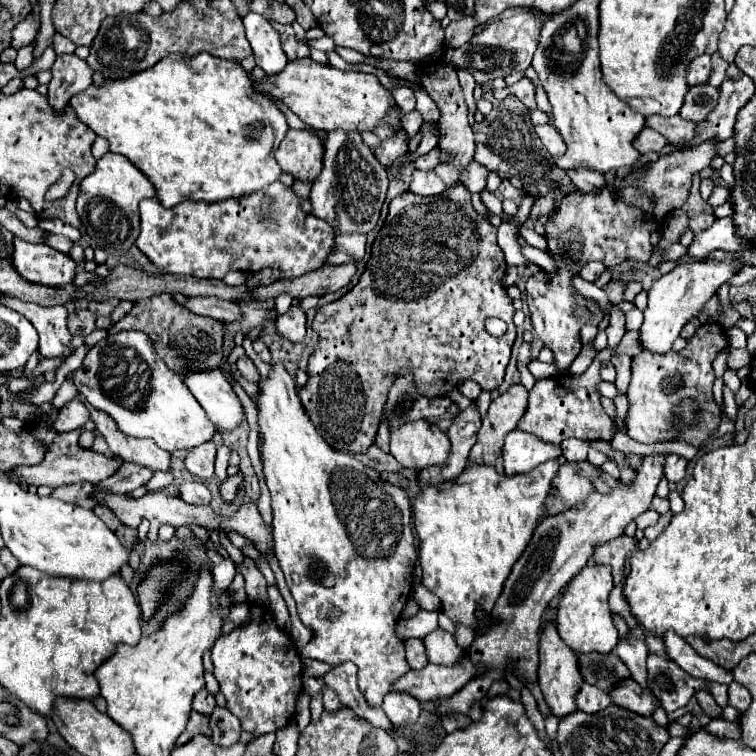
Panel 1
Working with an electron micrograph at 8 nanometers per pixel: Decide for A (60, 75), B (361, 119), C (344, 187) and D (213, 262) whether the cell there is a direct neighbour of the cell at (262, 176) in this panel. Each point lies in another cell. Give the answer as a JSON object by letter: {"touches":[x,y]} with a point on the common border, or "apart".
{"A":{"touches":[80,92]},"B":{"touches":[260,92]},"C":"apart","D":{"touches":[206,203]}}

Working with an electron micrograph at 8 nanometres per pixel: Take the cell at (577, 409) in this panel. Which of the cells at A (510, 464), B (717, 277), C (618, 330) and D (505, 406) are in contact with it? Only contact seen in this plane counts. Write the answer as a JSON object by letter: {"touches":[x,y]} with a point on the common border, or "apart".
{"A":{"touches":[537,436]},"B":{"touches":[639,341]},"C":{"touches":[618,342]},"D":{"touches":[524,410]}}

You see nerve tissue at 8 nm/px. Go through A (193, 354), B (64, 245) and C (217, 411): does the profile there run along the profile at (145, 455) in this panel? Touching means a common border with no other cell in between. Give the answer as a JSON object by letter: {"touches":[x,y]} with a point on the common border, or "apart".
{"A":"apart","B":"apart","C":"apart"}

